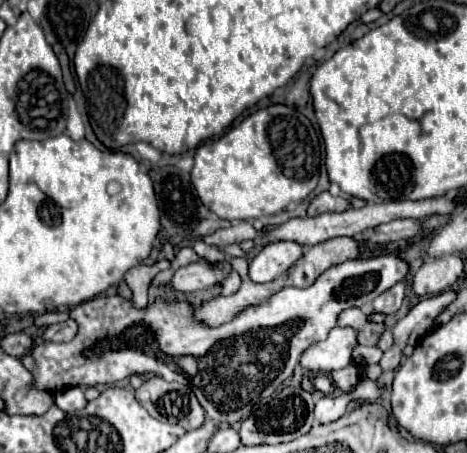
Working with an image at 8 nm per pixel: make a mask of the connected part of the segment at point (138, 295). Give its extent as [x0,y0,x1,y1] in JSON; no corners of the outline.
[123,260,171,308]

